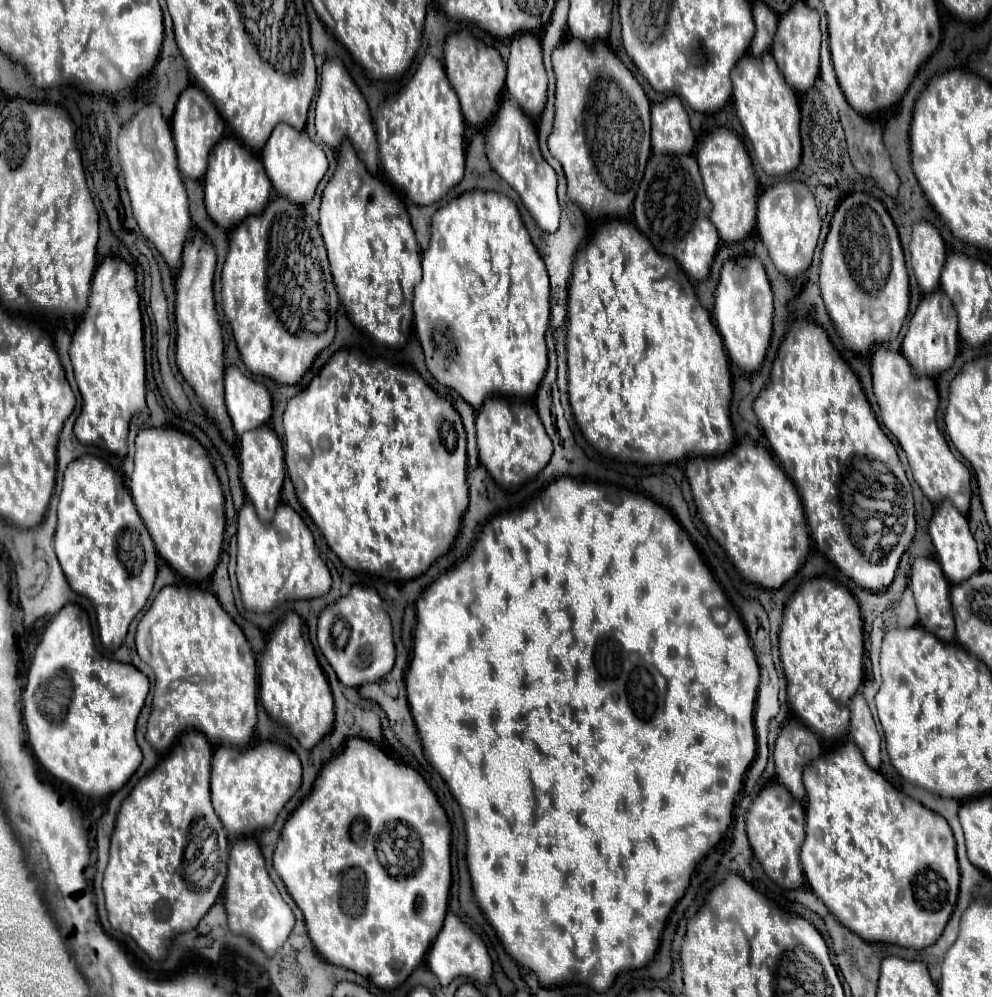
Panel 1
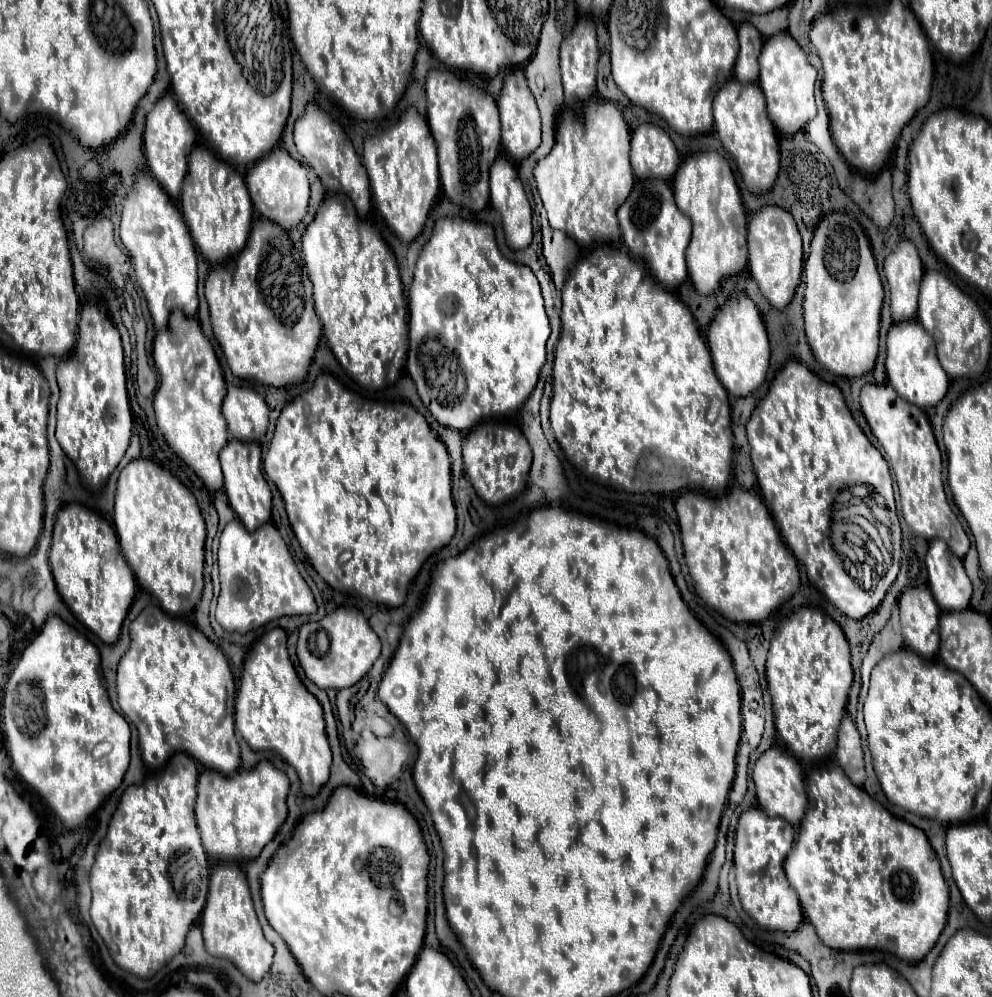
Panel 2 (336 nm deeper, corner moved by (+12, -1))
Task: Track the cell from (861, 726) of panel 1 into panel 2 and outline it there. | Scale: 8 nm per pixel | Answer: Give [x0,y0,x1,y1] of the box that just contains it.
[836,715,866,787]

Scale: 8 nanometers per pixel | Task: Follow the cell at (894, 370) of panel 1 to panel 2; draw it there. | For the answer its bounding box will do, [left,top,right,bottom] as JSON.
[860,383,970,559]

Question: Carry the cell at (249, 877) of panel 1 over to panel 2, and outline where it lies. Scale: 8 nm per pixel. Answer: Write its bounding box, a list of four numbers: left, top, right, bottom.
[200,863,274,981]

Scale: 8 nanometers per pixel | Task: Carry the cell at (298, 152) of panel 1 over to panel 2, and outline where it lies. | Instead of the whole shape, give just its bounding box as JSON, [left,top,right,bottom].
[246,147,310,229]

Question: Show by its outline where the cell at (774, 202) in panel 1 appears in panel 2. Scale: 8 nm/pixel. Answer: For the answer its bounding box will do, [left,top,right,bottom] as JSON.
[748,205,802,309]

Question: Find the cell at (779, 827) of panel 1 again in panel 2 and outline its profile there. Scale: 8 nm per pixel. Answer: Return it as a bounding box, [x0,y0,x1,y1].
[734,807,802,931]

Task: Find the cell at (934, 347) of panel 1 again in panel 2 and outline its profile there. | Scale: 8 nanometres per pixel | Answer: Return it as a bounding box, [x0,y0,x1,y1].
[886,319,948,409]

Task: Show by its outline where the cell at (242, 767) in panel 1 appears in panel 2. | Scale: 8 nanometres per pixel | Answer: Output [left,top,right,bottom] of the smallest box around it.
[196,761,290,859]

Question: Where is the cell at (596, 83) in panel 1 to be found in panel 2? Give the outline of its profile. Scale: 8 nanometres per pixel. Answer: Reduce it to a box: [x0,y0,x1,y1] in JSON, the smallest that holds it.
[534,95,634,245]

